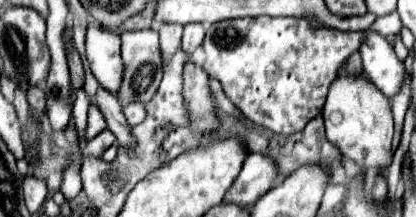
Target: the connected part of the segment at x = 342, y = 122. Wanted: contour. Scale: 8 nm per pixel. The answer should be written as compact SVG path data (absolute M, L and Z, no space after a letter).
M344 74L330 84L330 92L326 104L322 108L322 118L326 124L326 136L332 144L340 148L340 152L366 168L386 170L392 162L392 104L366 76Z

